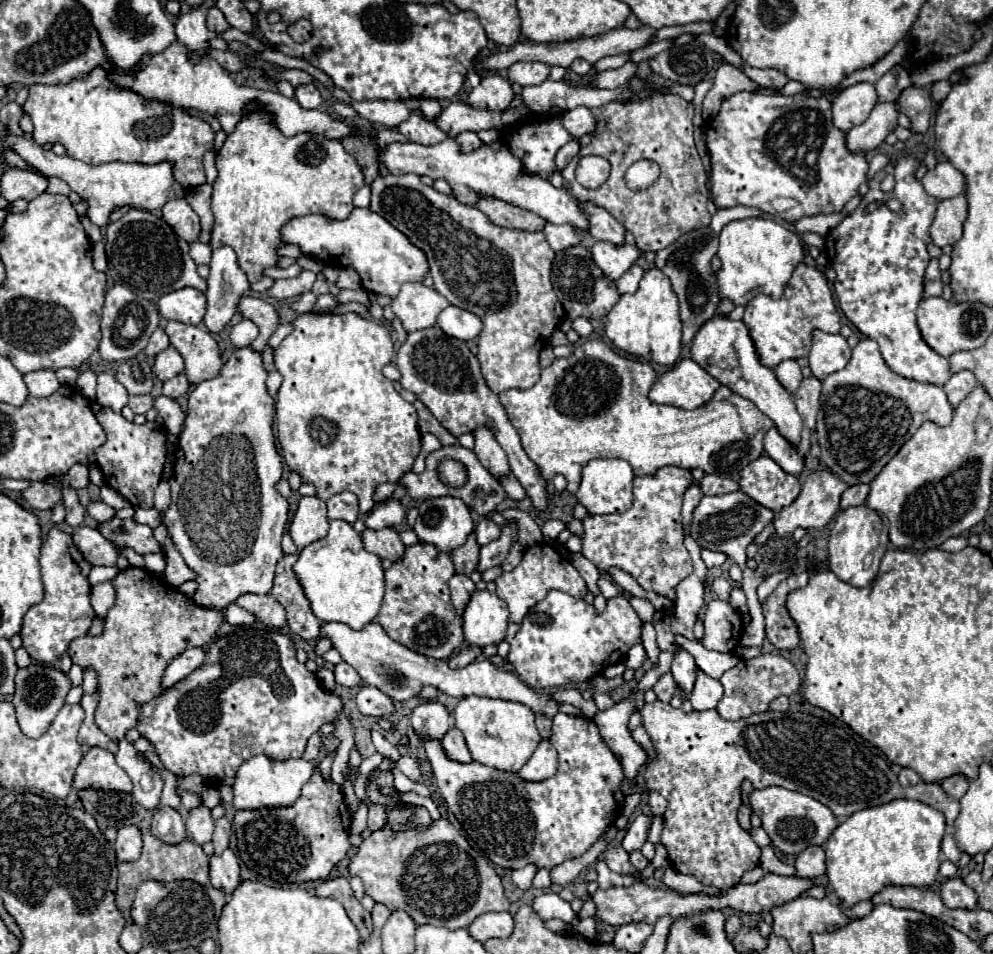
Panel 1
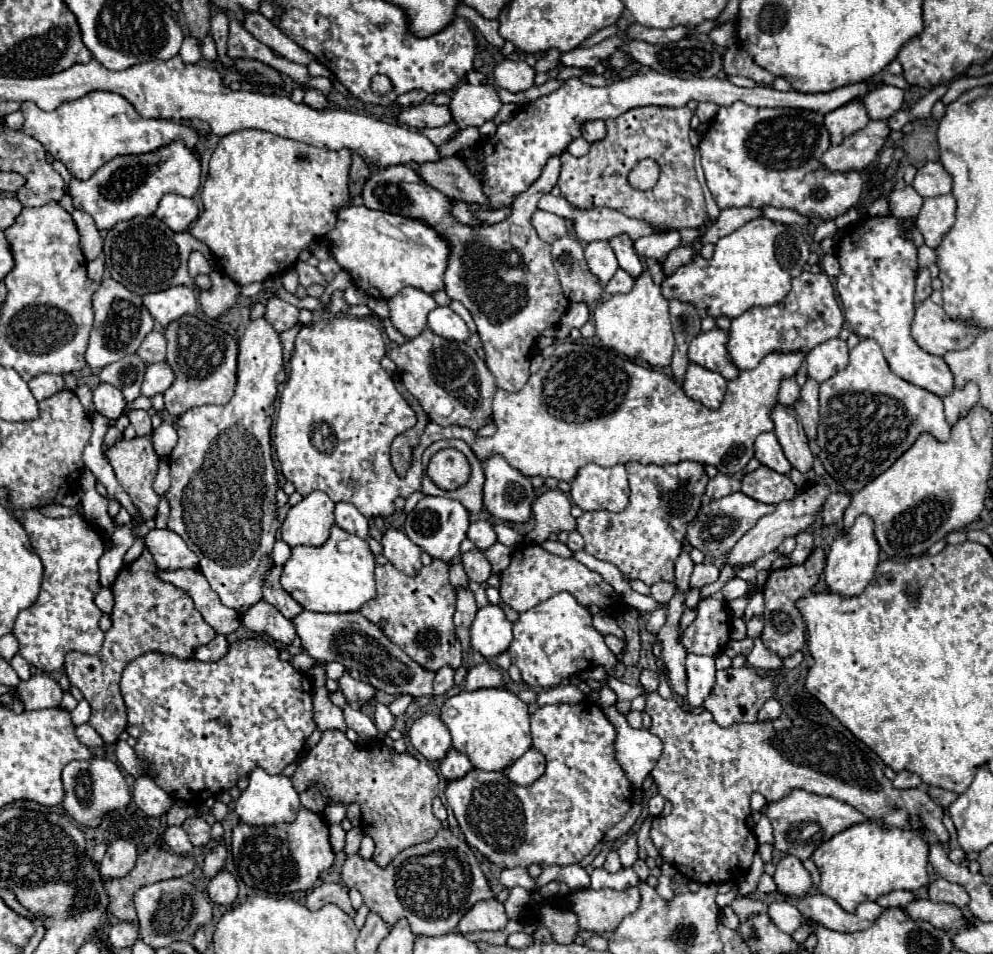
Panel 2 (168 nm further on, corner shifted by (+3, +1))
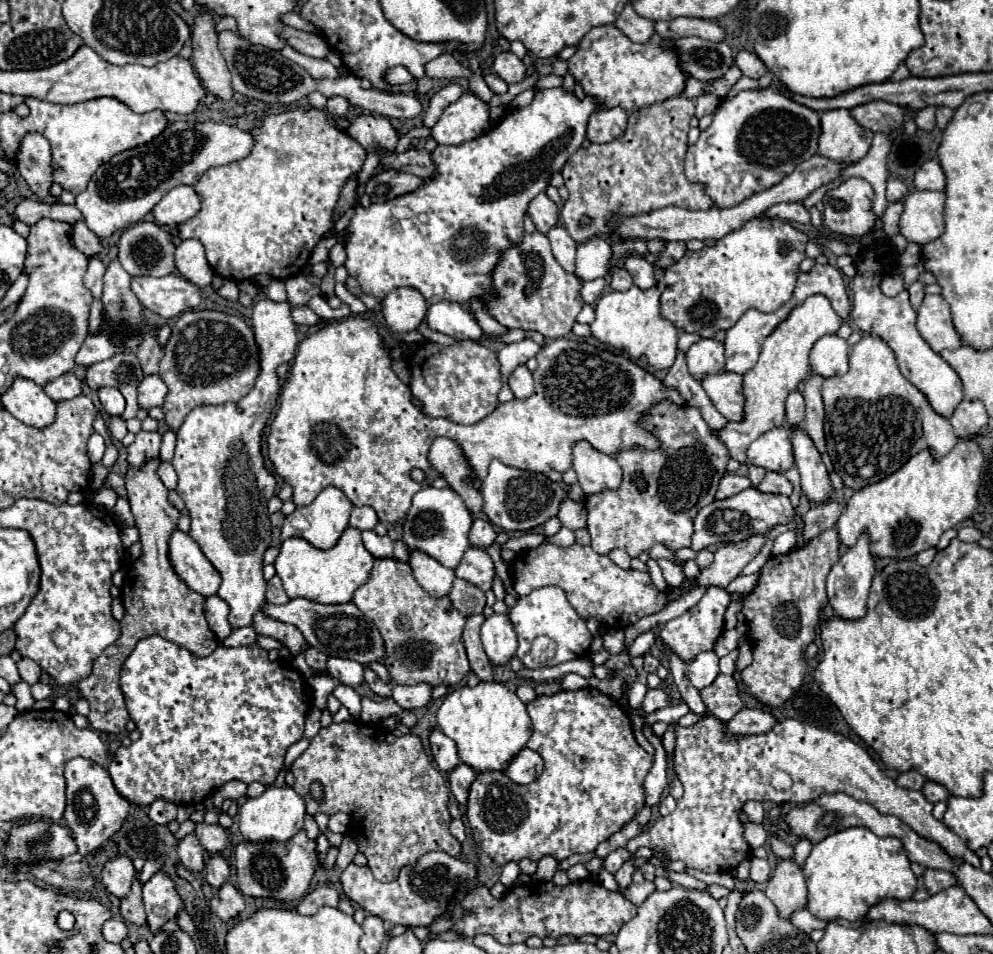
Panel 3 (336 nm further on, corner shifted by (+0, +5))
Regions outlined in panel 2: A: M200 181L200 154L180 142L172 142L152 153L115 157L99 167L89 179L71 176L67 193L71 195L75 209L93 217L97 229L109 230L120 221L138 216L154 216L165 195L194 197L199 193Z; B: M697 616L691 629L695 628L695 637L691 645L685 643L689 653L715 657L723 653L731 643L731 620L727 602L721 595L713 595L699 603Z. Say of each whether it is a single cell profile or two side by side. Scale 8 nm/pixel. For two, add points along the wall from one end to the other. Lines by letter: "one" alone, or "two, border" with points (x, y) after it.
A: one
B: one

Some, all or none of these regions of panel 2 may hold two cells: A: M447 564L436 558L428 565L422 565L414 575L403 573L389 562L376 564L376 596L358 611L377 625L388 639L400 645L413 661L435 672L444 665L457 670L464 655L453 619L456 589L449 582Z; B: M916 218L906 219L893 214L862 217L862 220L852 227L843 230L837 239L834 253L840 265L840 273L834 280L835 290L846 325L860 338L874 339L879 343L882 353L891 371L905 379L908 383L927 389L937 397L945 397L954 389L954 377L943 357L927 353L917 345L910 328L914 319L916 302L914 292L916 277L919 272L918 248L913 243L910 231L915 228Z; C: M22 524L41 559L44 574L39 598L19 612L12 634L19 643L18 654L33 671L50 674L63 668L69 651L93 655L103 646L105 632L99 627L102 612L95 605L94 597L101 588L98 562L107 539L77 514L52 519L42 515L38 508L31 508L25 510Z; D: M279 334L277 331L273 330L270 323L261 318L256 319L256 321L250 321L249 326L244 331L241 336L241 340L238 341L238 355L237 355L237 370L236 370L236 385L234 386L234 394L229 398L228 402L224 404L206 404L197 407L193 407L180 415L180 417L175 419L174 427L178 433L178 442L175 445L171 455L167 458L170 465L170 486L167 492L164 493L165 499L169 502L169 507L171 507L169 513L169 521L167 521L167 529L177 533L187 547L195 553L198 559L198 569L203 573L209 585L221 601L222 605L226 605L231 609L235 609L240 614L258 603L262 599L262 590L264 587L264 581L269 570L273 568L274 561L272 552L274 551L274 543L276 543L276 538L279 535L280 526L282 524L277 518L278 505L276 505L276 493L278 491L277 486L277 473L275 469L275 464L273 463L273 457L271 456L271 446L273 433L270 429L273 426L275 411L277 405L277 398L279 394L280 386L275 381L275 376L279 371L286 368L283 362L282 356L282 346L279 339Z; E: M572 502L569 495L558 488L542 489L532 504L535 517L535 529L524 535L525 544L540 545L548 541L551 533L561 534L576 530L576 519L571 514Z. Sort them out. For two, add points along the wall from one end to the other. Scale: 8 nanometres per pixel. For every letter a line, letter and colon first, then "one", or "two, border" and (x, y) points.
A: one
B: one
C: one
D: one
E: one

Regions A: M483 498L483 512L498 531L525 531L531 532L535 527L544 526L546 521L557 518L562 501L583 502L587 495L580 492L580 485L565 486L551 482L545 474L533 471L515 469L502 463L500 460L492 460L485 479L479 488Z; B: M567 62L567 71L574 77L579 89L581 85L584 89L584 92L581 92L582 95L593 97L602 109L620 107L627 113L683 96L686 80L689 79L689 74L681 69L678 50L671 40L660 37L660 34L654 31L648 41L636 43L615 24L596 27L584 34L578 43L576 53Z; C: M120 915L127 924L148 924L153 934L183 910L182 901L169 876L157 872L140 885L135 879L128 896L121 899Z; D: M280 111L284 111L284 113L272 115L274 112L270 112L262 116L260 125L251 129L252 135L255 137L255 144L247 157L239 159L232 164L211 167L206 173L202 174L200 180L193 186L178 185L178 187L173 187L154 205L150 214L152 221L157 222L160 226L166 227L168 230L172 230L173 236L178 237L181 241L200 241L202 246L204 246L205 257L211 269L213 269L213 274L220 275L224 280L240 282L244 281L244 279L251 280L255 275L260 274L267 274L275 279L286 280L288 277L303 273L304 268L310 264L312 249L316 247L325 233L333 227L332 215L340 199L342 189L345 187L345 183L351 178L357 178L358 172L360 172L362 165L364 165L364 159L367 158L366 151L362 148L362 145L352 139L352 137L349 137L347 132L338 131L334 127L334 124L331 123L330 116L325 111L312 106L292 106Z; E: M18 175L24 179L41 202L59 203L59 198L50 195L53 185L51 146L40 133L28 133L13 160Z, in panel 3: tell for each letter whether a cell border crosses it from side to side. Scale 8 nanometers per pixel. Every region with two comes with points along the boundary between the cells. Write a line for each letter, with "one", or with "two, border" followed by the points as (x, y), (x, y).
A: one
B: one
C: two, border (143, 886), (142, 904), (147, 923)
D: two, border (193, 186), (192, 188), (200, 201), (199, 209), (190, 218), (171, 229)
E: one

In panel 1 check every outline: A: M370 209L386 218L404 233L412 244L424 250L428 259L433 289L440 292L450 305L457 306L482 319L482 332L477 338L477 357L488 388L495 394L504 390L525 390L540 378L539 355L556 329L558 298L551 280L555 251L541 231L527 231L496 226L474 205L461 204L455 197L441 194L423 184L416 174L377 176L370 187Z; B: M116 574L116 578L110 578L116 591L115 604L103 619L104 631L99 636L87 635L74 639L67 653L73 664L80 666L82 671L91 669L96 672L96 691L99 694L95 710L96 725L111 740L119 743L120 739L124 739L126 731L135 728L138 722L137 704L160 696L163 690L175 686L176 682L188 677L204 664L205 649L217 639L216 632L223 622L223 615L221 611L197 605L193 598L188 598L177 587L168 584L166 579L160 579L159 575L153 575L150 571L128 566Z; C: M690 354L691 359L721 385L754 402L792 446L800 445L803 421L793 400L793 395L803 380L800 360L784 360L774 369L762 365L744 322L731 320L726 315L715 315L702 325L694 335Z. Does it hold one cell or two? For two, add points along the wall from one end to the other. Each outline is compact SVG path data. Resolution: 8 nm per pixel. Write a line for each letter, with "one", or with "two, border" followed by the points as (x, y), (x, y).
A: one
B: two, border (205, 648), (203, 646), (192, 647), (176, 656), (163, 672), (160, 684), (164, 689)
C: two, border (773, 369), (773, 374), (777, 380), (792, 395)

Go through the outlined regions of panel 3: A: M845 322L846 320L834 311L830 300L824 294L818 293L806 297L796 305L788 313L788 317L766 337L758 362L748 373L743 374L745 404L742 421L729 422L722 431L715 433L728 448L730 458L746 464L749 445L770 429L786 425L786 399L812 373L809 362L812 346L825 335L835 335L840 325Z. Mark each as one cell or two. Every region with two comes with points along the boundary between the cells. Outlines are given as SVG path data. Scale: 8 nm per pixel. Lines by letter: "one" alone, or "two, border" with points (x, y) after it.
A: one

